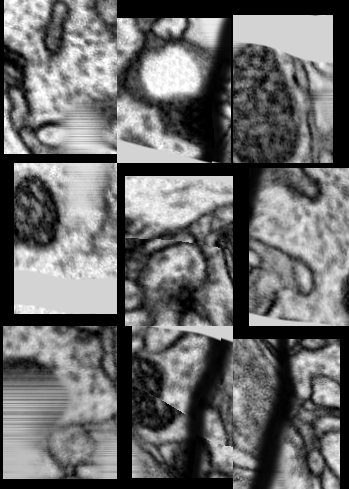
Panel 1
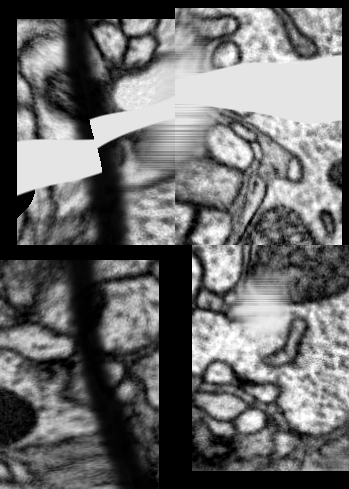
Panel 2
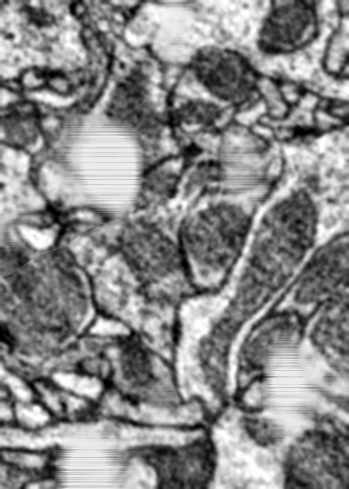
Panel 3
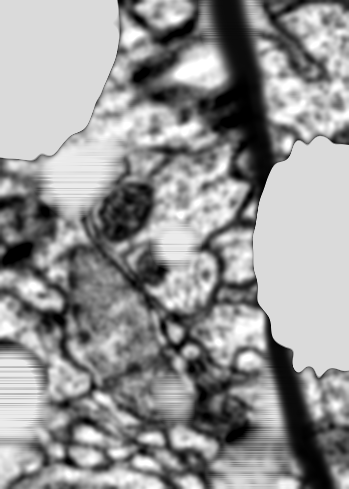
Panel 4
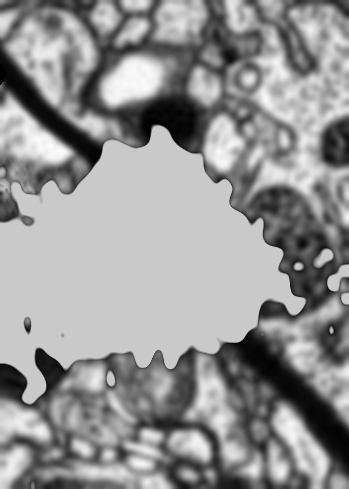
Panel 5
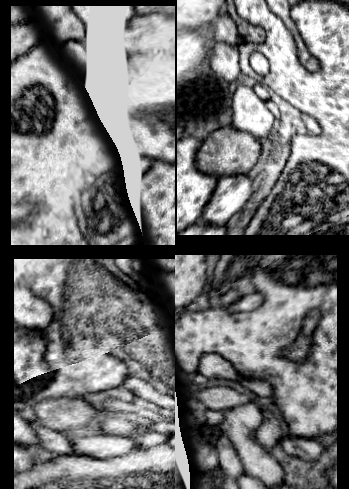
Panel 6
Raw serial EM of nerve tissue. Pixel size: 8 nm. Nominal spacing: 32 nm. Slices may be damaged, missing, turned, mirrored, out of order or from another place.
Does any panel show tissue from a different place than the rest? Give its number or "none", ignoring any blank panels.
3

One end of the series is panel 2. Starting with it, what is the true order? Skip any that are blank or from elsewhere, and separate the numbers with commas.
2, 4, 6, 5, 1

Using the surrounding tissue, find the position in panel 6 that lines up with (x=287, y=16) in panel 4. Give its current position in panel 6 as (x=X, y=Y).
(x=296, y=8)

